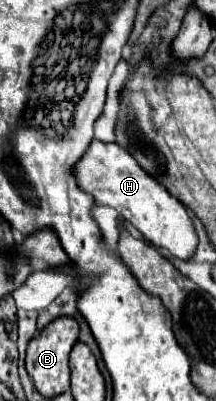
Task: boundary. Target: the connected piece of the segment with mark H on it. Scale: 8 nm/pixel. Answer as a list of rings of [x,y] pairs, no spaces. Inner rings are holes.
[[[92,139],[82,159],[74,165],[72,175],[78,181],[78,187],[94,197],[96,205],[114,207],[154,247],[166,249],[176,259],[188,259],[194,255],[198,237],[186,207],[174,195],[170,195],[162,183],[150,177],[118,143],[102,143]]]

